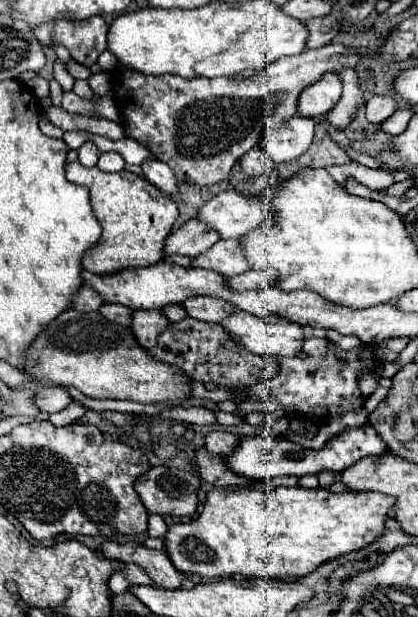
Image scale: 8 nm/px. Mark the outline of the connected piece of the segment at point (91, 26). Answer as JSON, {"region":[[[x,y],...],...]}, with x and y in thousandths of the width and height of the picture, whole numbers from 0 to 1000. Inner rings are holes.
{"region":[[[225,26],[215,32],[139,32],[139,36],[120,36],[120,39],[100,39],[81,45],[81,58],[91,58],[96,71],[105,71],[105,78],[120,78],[129,71],[153,71],[172,94],[201,107],[220,107],[234,94],[239,84],[254,81],[254,52],[258,52],[258,39],[249,45],[249,29],[244,26]]]}

